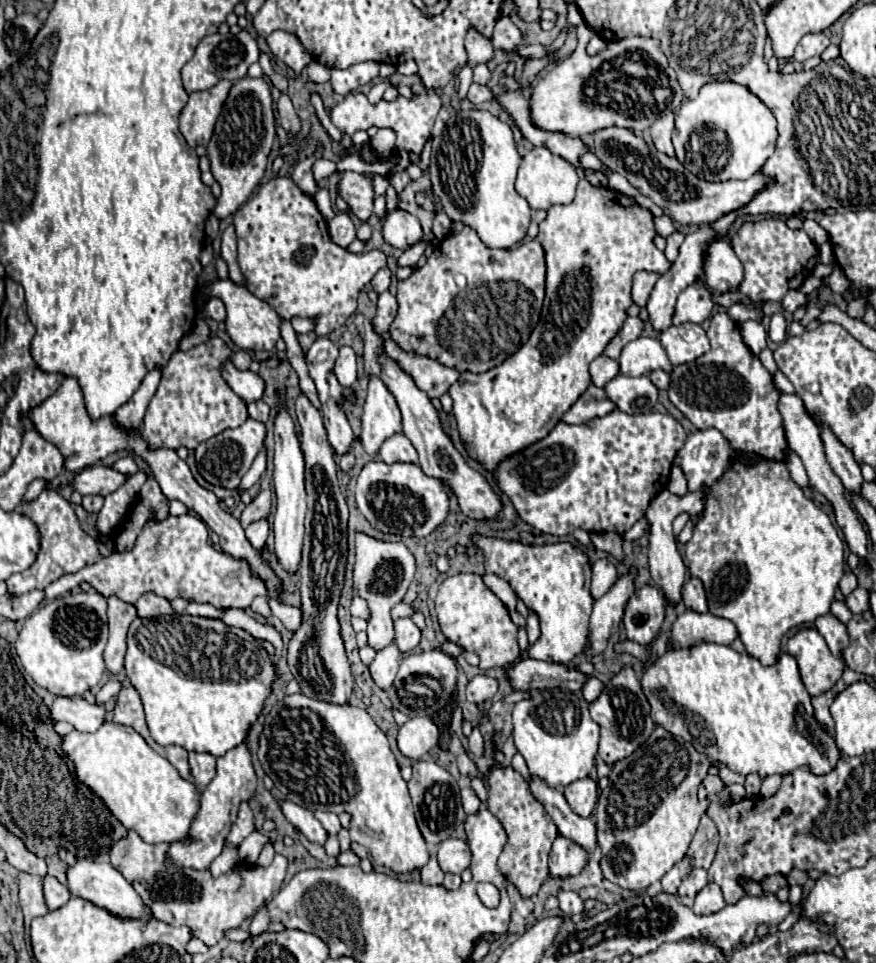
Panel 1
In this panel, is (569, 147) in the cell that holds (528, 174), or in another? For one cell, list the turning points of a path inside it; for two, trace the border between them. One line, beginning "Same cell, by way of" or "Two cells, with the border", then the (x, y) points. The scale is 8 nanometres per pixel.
Two cells, with the border (530, 146), (545, 146), (550, 152), (562, 156), (564, 160), (568, 160), (570, 164), (573, 164), (578, 169)

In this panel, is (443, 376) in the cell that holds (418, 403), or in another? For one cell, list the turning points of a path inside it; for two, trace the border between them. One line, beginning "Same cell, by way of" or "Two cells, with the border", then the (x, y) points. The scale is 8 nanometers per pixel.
Two cells, with the border (382, 352), (387, 357), (390, 357), (390, 360), (394, 360), (406, 374), (409, 374), (416, 383), (416, 386), (426, 392), (431, 399)

